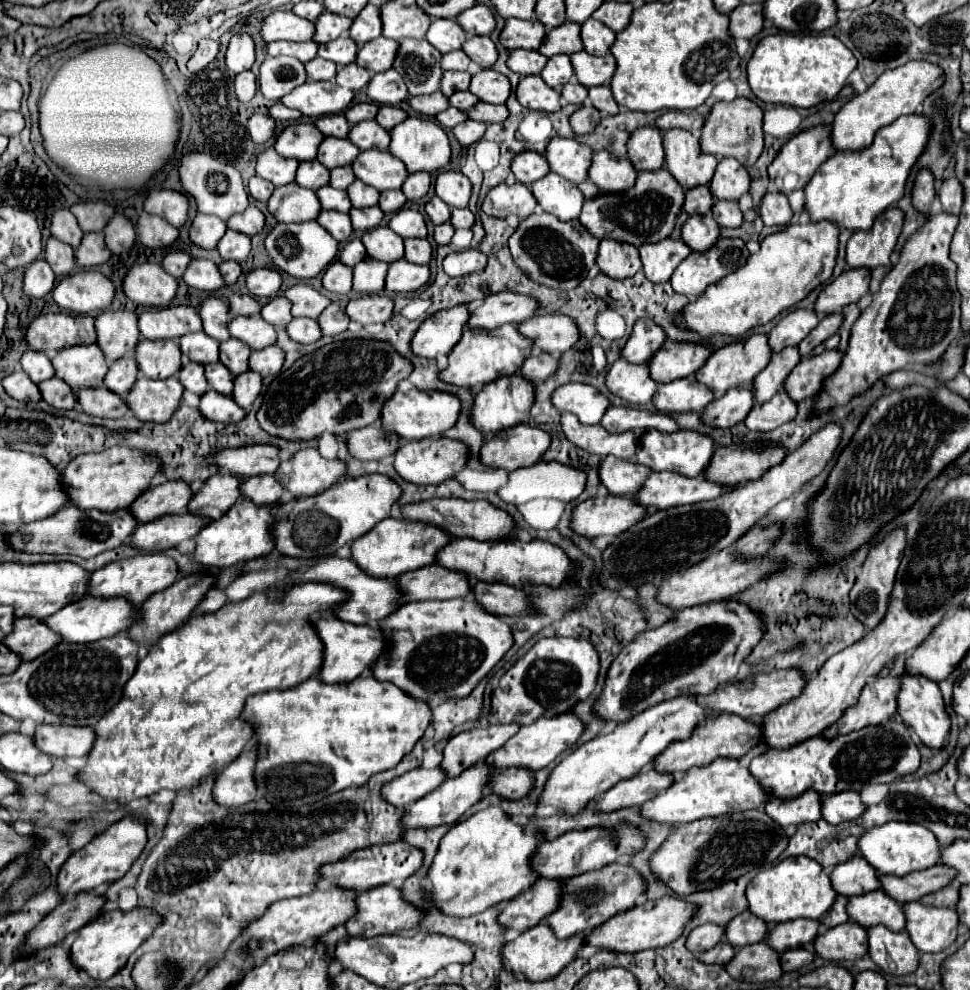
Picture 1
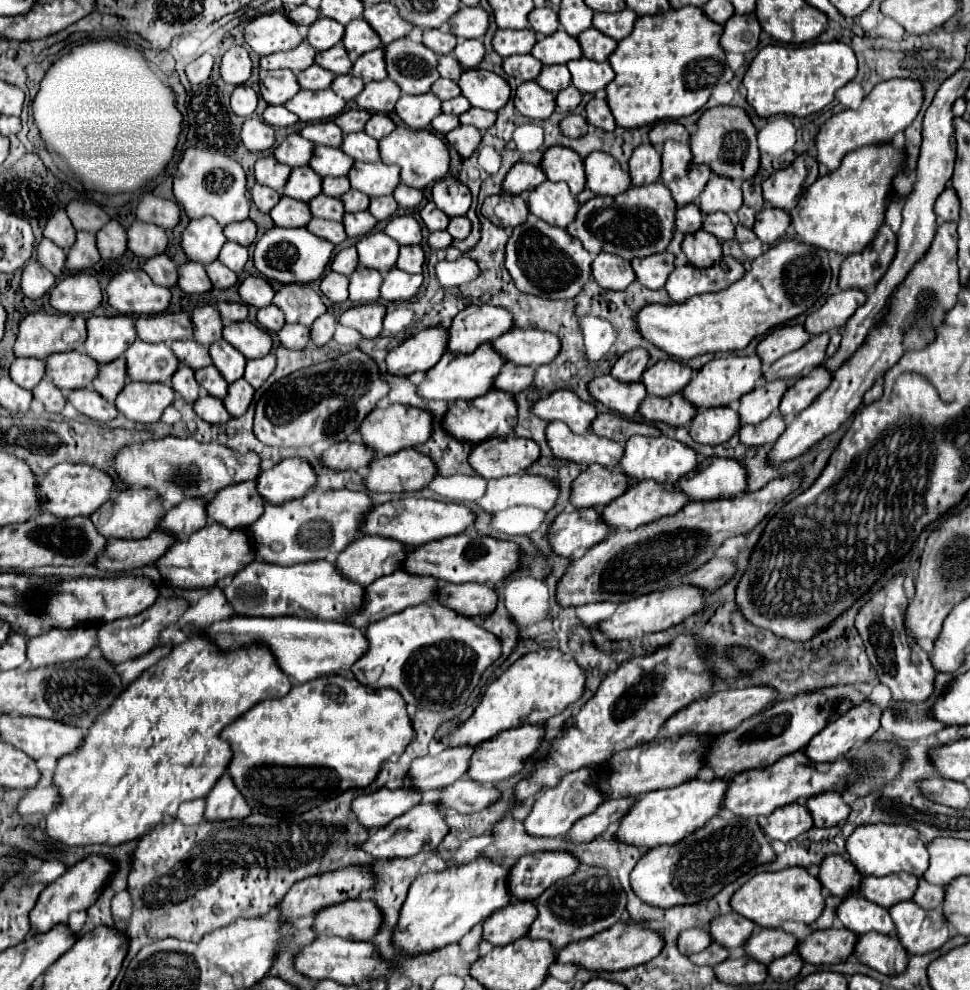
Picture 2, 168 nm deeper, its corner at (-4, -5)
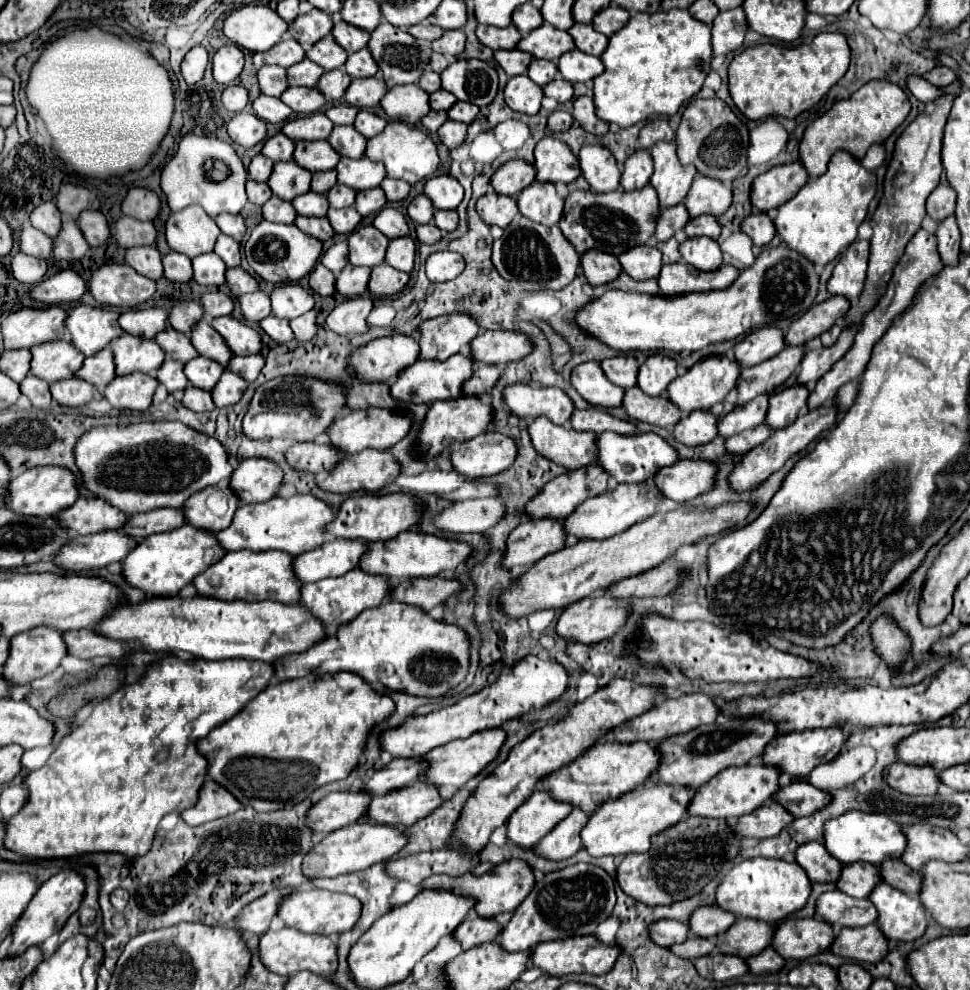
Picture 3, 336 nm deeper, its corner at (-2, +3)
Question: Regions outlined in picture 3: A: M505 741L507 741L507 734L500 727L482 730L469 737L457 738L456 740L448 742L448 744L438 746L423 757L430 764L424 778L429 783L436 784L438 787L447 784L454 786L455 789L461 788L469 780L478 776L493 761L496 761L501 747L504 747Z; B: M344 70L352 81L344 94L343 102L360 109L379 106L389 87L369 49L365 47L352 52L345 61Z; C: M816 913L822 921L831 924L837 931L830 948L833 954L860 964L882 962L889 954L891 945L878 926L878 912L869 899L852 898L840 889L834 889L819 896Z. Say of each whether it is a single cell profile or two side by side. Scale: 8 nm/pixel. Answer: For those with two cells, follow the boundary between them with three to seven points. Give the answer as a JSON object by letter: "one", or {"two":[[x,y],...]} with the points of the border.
{"A":"one","B":{"two":[[379,74],[365,77],[352,79]]},"C":{"two":[[876,923],[868,923],[863,926],[845,926],[837,932]]}}

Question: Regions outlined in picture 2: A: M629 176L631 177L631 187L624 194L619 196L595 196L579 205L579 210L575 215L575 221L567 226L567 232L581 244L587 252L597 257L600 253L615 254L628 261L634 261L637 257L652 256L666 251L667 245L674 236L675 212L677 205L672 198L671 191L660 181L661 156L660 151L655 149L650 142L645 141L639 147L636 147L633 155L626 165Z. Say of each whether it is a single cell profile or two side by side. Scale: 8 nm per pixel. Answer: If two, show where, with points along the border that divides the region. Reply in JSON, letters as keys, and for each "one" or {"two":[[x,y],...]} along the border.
{"A":{"two":[[659,181],[638,186],[633,185],[631,187]]}}

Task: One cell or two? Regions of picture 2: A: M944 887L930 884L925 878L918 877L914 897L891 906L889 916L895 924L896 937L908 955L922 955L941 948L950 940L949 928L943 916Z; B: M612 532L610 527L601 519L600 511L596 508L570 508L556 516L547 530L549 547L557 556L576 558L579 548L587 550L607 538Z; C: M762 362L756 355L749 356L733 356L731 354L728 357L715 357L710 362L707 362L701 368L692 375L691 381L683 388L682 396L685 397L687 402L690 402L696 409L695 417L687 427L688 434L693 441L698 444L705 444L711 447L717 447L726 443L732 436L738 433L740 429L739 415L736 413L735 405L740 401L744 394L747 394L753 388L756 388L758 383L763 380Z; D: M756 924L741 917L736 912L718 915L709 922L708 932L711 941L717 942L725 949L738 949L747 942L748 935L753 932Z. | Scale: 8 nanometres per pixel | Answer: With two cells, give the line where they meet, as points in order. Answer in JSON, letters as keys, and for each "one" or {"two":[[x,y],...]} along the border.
{"A":{"two":[[909,899],[912,899],[926,909],[941,909]]},"B":"one","C":{"two":[[734,406],[723,405],[713,408],[696,409]]},"D":"one"}

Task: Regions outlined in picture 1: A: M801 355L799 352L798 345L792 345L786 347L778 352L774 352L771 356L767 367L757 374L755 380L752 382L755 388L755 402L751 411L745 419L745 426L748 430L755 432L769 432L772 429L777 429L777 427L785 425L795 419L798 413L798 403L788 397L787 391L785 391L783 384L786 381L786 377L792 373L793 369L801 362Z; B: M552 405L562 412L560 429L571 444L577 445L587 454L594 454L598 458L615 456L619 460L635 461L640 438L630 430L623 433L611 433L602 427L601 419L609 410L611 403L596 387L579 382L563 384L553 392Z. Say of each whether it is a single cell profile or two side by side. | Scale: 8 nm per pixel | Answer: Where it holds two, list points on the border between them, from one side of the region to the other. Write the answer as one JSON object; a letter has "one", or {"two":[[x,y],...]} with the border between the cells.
{"A":{"two":[[782,387],[768,400],[756,404]]},"B":{"two":[[562,412],[571,412],[584,424],[599,424]]}}

